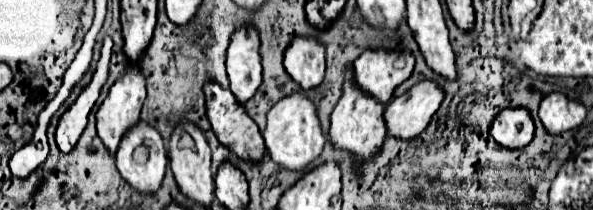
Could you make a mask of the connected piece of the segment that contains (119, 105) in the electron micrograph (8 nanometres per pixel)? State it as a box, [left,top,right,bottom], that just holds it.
[97,64,145,156]

